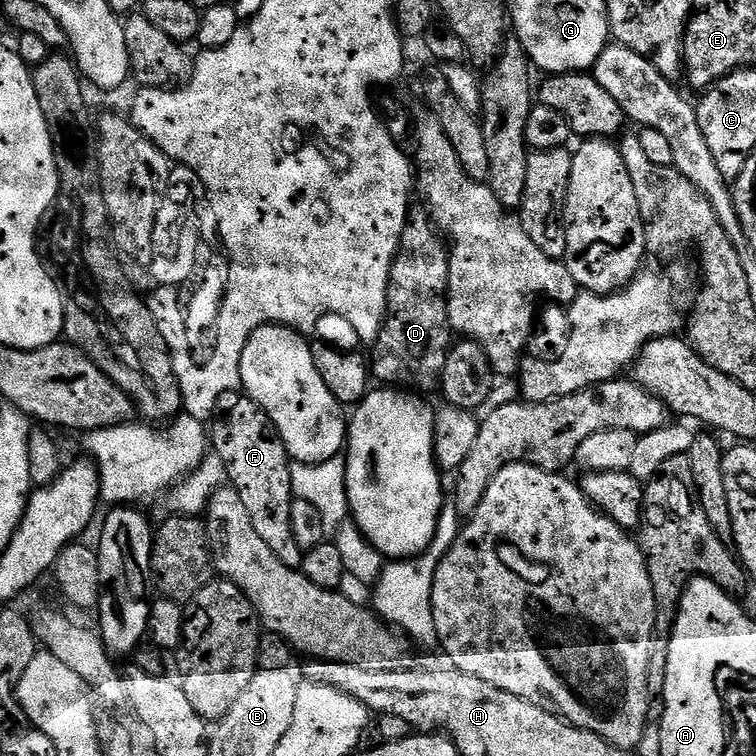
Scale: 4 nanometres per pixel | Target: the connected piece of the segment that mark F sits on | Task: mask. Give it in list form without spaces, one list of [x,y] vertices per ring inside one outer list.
[[[246,394],[237,395],[236,398],[237,400],[228,409],[227,407],[223,409],[224,416],[217,415],[211,421],[211,447],[214,449],[214,455],[222,458],[227,483],[236,491],[238,498],[242,498],[246,511],[250,513],[250,522],[254,522],[254,530],[258,530],[262,542],[266,542],[266,546],[274,550],[274,558],[278,558],[286,566],[299,569],[305,553],[298,546],[298,542],[294,542],[294,530],[290,530],[290,506],[294,497],[292,495],[292,464],[288,451],[278,430],[262,410],[262,406],[258,406]]]

